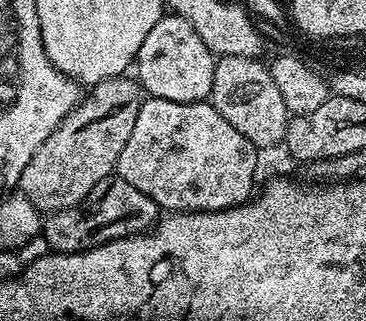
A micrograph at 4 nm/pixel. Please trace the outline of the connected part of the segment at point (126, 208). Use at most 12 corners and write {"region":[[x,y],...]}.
{"region":[[116,172],[46,219],[56,251],[77,250],[123,222],[154,227],[155,195]]}

